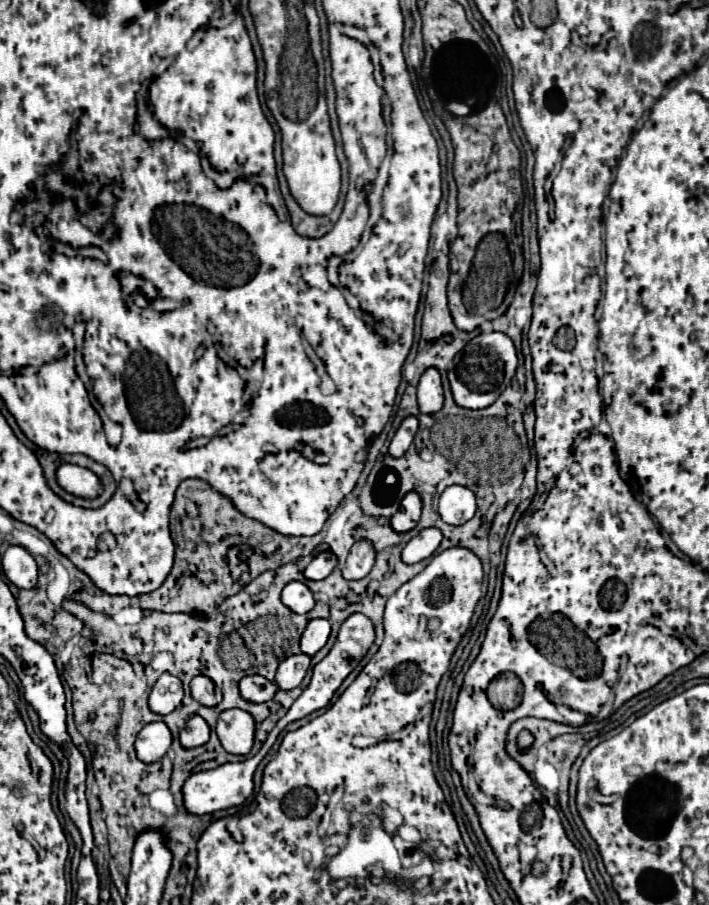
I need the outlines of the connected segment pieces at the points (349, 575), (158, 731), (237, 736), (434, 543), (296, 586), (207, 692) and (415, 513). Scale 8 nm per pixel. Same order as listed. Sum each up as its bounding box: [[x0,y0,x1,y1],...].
[[342,540,376,580],[136,722,172,764],[216,708,254,754],[402,528,442,564],[282,582,316,614],[190,676,223,706],[392,492,422,532]]

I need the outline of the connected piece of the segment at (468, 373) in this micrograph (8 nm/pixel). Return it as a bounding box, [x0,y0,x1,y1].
[448,332,518,410]

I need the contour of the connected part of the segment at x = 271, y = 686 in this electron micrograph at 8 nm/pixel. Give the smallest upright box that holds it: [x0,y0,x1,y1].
[240,674,278,702]

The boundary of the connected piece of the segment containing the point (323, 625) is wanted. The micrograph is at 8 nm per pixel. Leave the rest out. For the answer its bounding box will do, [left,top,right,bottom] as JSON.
[300,620,330,656]

